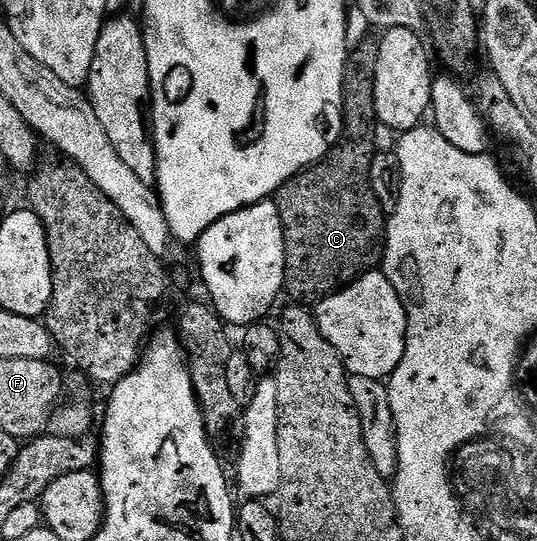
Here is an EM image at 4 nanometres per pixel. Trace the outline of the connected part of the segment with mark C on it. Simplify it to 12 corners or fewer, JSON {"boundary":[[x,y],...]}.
{"boundary":[[377,43],[345,56],[341,136],[275,202],[285,290],[316,305],[380,268]]}

